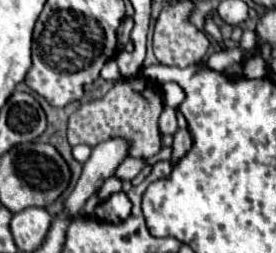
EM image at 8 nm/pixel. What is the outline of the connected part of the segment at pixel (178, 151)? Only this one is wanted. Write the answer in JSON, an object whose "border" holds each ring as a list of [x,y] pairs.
{"border":[[[180,129],[174,135],[174,147],[172,147],[172,165],[176,165],[188,151],[192,149],[192,137],[186,129]]]}

